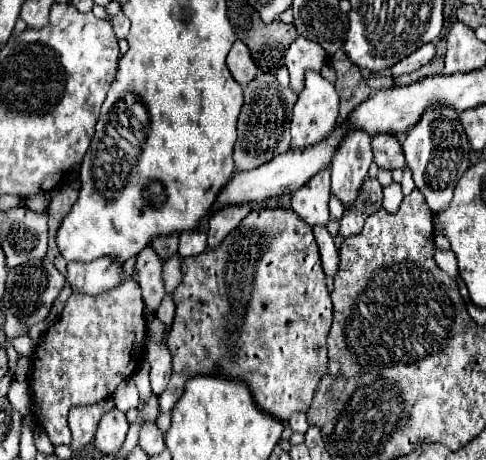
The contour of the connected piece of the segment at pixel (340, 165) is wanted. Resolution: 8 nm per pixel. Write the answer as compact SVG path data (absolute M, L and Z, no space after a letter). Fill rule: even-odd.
M349 130L337 146L331 162L331 192L343 202L343 206L355 202L357 190L363 184L371 162L371 136L363 130Z

